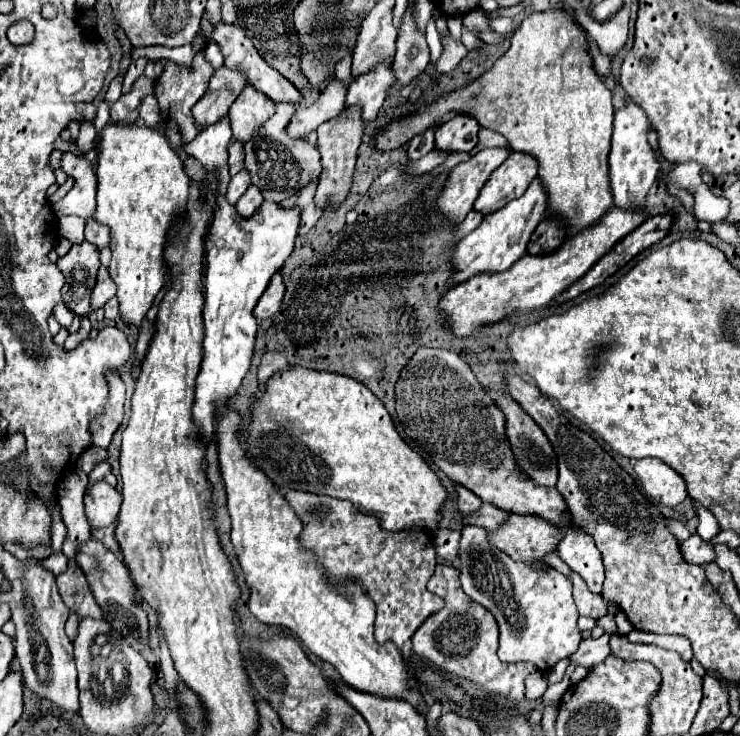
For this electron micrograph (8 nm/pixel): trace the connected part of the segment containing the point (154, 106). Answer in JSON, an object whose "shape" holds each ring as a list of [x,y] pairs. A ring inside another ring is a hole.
{"shape":[[[149,95],[149,97],[145,97],[141,101],[141,105],[139,105],[139,117],[149,127],[157,127],[159,125],[161,111],[159,111],[159,103],[157,103],[155,95]]]}

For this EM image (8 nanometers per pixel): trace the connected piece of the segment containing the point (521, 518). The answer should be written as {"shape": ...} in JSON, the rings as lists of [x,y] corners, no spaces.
{"shape":[[[505,513],[505,521],[489,531],[489,543],[505,551],[515,561],[543,561],[543,555],[553,551],[561,541],[561,533],[555,525],[549,525],[537,515]]]}

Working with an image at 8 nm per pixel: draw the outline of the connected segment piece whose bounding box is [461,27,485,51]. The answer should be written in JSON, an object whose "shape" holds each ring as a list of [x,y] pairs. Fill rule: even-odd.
{"shape":[[[463,27],[463,37],[461,37],[461,41],[463,41],[463,45],[465,45],[469,51],[479,49],[479,47],[483,47],[483,45],[485,45],[479,37],[475,37],[475,35],[473,35],[471,31],[467,31],[465,27]]]}

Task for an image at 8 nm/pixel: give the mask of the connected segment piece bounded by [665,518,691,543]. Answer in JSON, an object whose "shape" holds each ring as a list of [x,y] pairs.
{"shape":[[[665,518],[665,525],[675,535],[679,543],[684,542],[691,535],[685,524],[678,520]]]}

